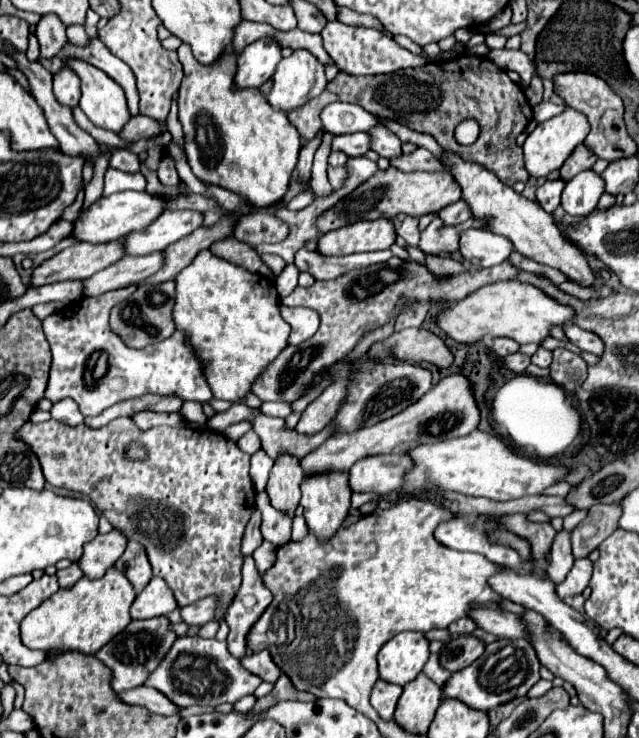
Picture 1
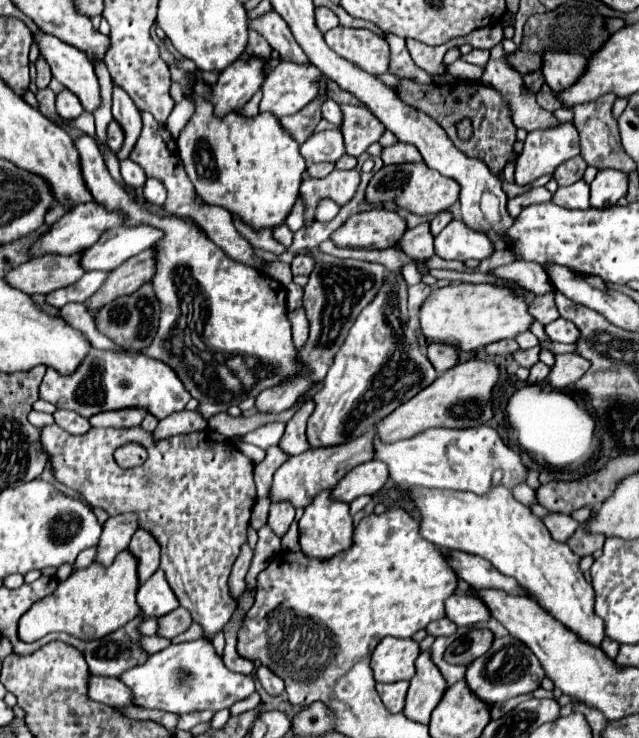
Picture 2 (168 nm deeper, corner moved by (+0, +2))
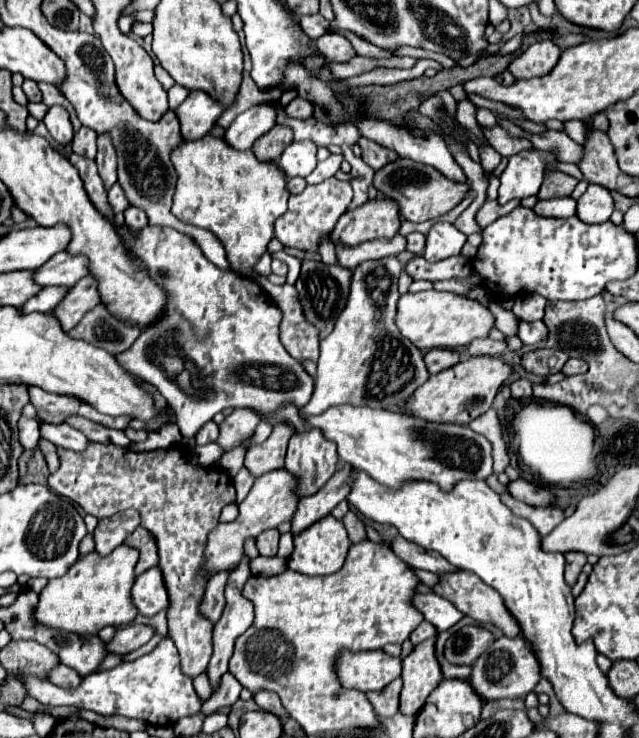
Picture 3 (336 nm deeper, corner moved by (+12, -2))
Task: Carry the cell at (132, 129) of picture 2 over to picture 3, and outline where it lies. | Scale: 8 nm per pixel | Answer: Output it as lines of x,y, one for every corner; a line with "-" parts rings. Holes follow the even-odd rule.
108,134
98,136
96,164
98,164
98,172
102,176
104,188
110,190
110,186
116,182
116,154
112,152
112,140
108,140

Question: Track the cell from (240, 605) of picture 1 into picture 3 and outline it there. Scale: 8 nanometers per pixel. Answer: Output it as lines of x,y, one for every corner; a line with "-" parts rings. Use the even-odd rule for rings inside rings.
230,672
224,674
222,684
220,684
220,690
210,696
210,700
202,706
200,712
202,712
204,716
208,716
208,714
216,712
216,710
222,708
222,706
232,706
232,704
240,698
240,690
242,690
240,682
236,682
236,678
232,678

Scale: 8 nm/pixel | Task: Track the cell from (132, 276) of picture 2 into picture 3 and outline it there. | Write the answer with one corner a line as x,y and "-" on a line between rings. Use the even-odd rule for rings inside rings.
84,276
78,284
74,284
66,292
64,300
52,310
52,316
58,318
62,330
68,332
96,304
98,304
96,302
96,282
92,282
92,278
88,278
88,276

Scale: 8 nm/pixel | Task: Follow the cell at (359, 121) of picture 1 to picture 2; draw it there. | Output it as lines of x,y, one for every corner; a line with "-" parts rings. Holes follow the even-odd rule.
328,98
324,102
324,106
322,106
322,118
332,122
334,126
340,126
342,124
342,110
340,110
340,106

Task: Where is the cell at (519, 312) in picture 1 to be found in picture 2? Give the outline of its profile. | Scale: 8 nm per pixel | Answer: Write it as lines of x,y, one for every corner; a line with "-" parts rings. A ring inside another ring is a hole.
456,284
434,290
420,308
420,328
430,340
450,344
462,352
484,348
496,340
516,338
530,330
534,316
528,312
524,296
514,294
506,286
494,284

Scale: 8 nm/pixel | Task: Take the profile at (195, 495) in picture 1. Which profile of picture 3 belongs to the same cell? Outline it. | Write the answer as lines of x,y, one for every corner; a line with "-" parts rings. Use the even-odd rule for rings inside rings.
90,442
84,454
76,454
72,450
60,450
60,448
58,448
58,454
60,454
60,468
48,478
48,484
56,494
74,500
86,510
86,514
92,514
98,520
114,516
116,512
122,512
126,508
134,508
140,512
142,526
150,534
154,534
158,542
158,554
160,554
158,566
164,574
168,596
170,596
168,636
174,640
180,652
182,672
190,678
200,676
202,672
206,672
208,660
212,656
212,624
206,618
202,618
198,612
204,588
192,586
192,578
196,578
196,570
200,570
200,558
204,558
204,538
208,536
208,530
216,526
220,518
220,510
226,504
224,500
232,502
236,496
232,482
228,480
224,470
220,470
218,466
192,468
190,454
184,446
172,446
164,450
152,450
152,452
132,452
120,446
104,446
104,444

